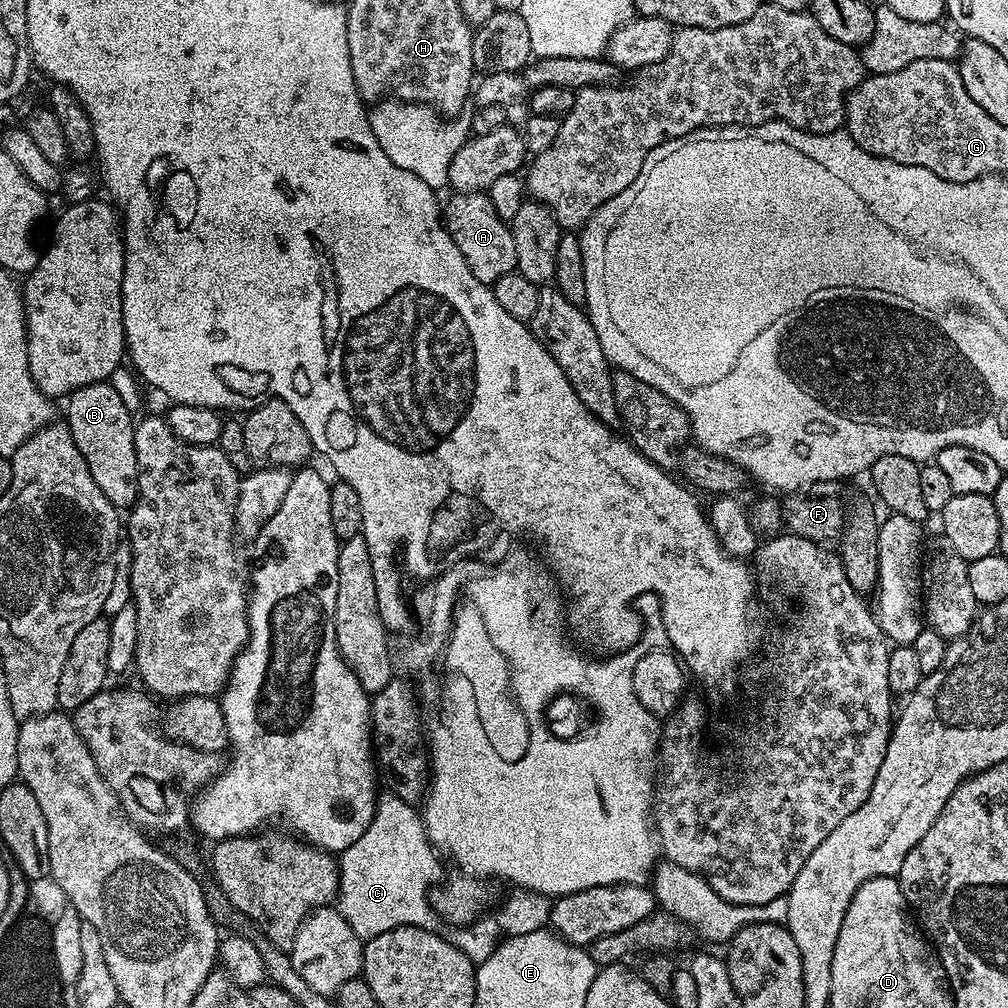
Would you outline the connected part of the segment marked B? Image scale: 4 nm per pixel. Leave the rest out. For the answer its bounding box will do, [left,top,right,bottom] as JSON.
[66,383,138,510]

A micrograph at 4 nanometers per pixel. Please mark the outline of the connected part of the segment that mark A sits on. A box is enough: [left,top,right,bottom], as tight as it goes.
[442,191,516,286]

